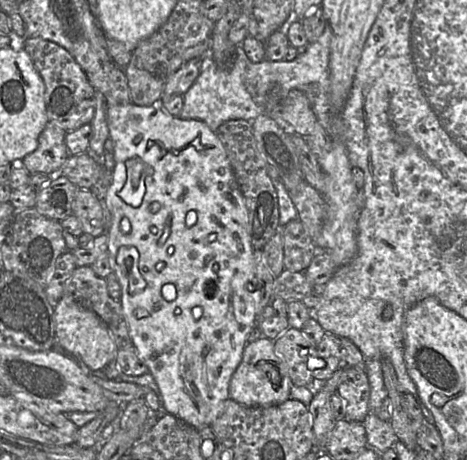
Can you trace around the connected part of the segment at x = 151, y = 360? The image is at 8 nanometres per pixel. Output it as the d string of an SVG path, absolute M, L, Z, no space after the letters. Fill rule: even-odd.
M133 103L107 105L109 138L113 141L115 166L112 182L106 194L106 206L111 214L107 231L107 253L110 266L120 287L120 304L128 325L132 344L138 358L148 368L160 391L161 410L176 416L196 429L211 424L221 414L229 398L230 380L242 361L247 337L257 327L258 306L262 298L254 274L254 248L249 234L248 213L244 197L239 189L226 150L216 133L202 120L181 119L164 111L160 103L139 106Z

